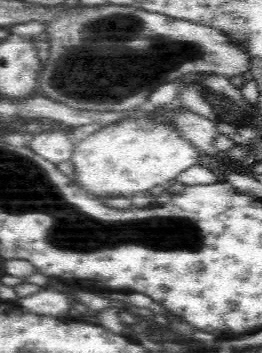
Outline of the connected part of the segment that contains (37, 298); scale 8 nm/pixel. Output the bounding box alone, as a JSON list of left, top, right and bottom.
[20,287,71,317]

